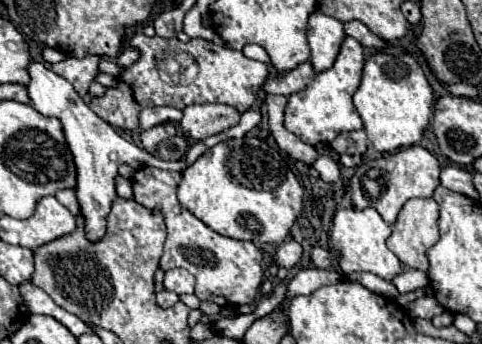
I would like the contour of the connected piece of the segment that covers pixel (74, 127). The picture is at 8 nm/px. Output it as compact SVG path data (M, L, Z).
M32 62L30 68L30 84L28 84L28 94L32 100L32 106L42 114L42 116L52 116L58 118L62 122L62 130L66 136L66 142L72 150L74 162L76 162L76 172L78 172L78 184L76 184L76 196L82 208L82 216L86 218L86 236L90 240L100 240L104 236L104 228L106 228L106 214L110 212L112 200L116 198L116 190L114 190L114 176L118 174L118 164L126 162L132 168L144 168L144 166L156 166L156 168L164 168L164 170L184 170L188 164L192 164L204 150L212 148L218 140L224 138L240 138L244 136L248 130L252 130L256 124L260 124L262 114L254 108L250 108L248 112L242 114L242 120L238 126L218 134L218 136L210 136L206 142L198 142L192 144L190 152L186 154L184 160L178 162L164 162L160 158L156 158L154 154L138 148L136 144L124 140L120 134L116 134L112 130L112 126L108 122L104 122L102 118L98 118L86 104L84 100L76 94L76 90L72 88L72 84L68 84L68 80L64 80L62 76L54 74L52 70L48 70L42 62Z

